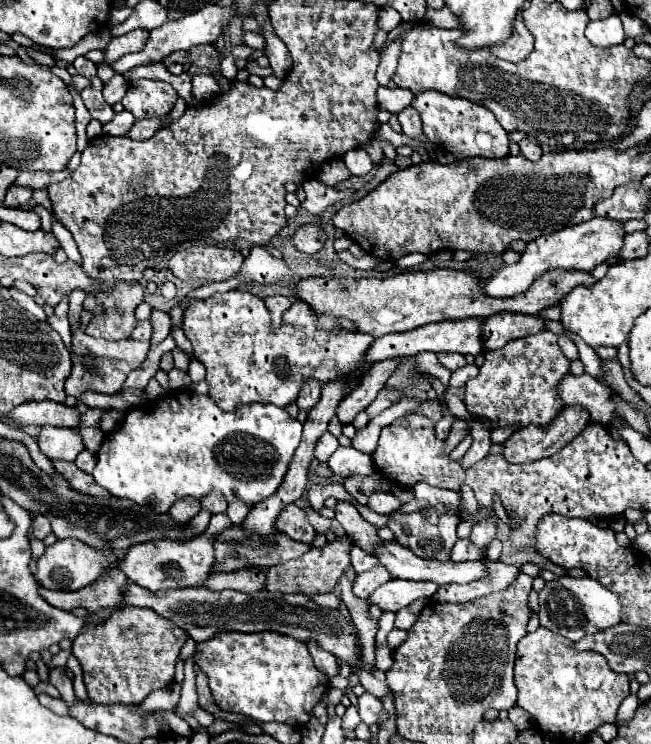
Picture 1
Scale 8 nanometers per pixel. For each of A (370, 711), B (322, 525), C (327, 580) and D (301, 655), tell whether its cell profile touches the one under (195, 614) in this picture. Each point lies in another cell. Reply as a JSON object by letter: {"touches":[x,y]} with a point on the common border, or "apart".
{"A":{"touches":[373,695]},"B":"apart","C":{"touches":[286,593]},"D":{"touches":[254,631]}}

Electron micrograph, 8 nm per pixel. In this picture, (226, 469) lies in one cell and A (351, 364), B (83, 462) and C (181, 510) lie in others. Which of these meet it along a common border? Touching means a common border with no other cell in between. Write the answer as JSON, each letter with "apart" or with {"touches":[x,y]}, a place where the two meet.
{"A":{"touches":[244,403]},"B":{"touches":[96,462]},"C":{"touches":[184,497]}}

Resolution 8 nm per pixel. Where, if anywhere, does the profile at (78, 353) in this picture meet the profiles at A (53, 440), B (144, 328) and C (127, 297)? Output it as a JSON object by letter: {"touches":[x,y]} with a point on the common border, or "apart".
{"A":"apart","B":{"touches":[139,340]},"C":{"touches":[101,337]}}

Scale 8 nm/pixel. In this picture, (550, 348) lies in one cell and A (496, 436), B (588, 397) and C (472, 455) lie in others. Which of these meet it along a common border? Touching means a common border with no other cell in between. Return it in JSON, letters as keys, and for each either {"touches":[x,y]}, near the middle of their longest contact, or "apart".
{"A":{"touches":[505,427]},"B":{"touches":[558,391]},"C":{"touches":[482,425]}}

